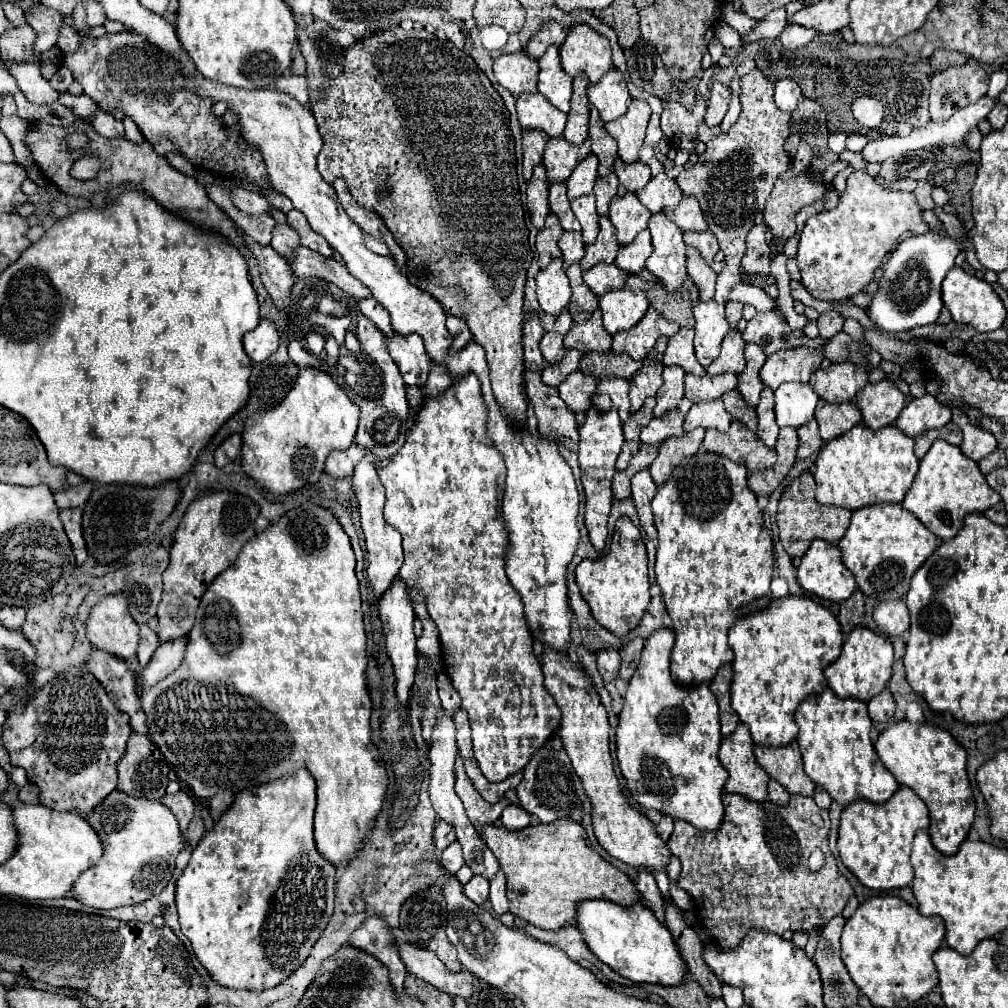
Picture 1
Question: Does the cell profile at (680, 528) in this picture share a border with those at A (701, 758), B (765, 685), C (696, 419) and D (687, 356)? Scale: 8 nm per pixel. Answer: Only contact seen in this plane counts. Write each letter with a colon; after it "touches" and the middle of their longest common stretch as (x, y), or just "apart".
A: touches (670, 670)
B: touches (738, 620)
C: apart
D: apart

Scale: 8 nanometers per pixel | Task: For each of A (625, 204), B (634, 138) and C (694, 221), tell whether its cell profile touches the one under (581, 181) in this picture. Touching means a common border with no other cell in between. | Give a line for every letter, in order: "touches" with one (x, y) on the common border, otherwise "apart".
A: apart
B: apart
C: apart

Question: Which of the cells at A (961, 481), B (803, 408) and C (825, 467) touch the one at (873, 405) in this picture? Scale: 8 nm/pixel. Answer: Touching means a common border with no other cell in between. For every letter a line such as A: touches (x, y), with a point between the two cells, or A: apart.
A: apart
B: apart
C: touches (877, 429)

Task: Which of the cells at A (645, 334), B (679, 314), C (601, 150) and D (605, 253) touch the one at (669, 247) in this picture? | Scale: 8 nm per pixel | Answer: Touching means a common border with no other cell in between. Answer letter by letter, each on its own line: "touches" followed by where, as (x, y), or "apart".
A: apart
B: touches (666, 290)
C: apart
D: apart

